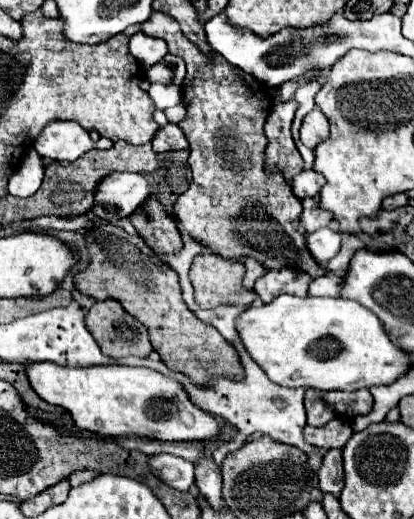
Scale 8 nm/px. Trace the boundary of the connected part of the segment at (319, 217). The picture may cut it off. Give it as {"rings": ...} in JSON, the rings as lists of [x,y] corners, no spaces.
{"rings":[[[306,198],[306,200],[302,200],[302,206],[304,206],[304,210],[302,210],[302,214],[300,214],[300,226],[304,226],[306,236],[312,234],[312,232],[318,230],[318,228],[324,228],[324,226],[330,224],[332,214],[326,212],[326,210],[320,210],[318,200]]]}

